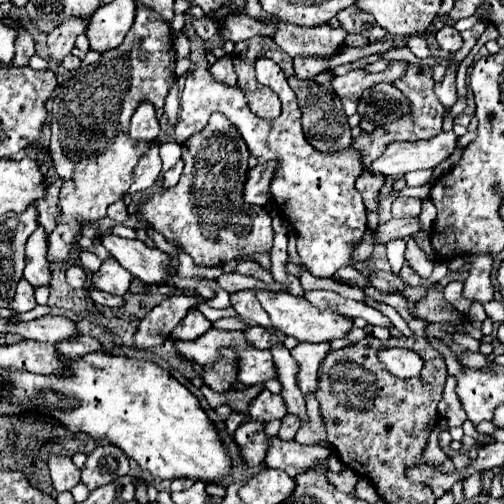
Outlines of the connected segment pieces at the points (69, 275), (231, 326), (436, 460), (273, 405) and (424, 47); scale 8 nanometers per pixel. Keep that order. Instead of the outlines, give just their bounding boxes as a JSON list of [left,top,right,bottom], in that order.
[[66,266,88,288],[212,317,248,332],[423,425,450,467],[248,390,286,422],[402,36,430,58]]

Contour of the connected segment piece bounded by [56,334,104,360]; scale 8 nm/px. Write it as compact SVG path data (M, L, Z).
M78 336L78 338L72 338L72 340L66 340L64 344L56 344L56 350L60 350L60 354L68 356L70 360L76 360L76 358L82 358L90 352L102 352L104 346L94 338L94 336Z

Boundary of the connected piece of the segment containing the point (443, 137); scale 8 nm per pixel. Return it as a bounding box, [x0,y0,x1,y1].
[368,132,456,180]

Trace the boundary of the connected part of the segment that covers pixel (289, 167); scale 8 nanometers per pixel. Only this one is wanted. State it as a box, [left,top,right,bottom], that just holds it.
[176,58,372,278]

